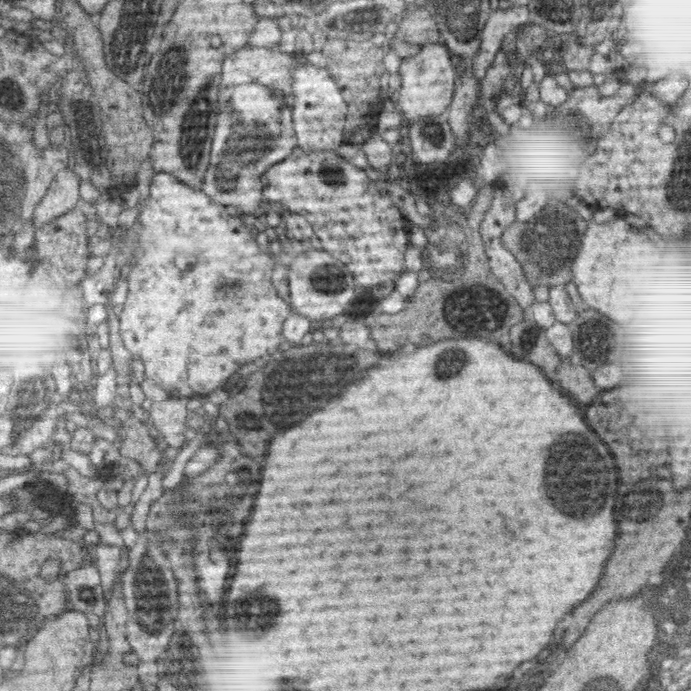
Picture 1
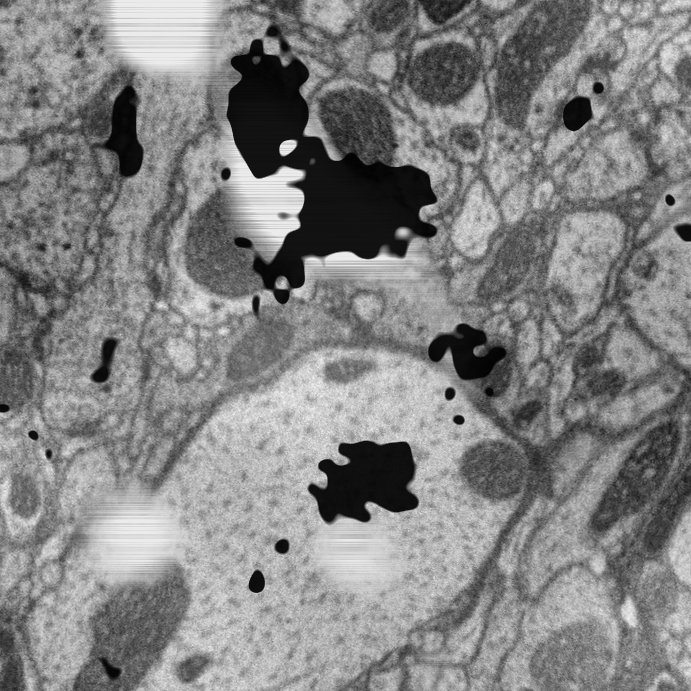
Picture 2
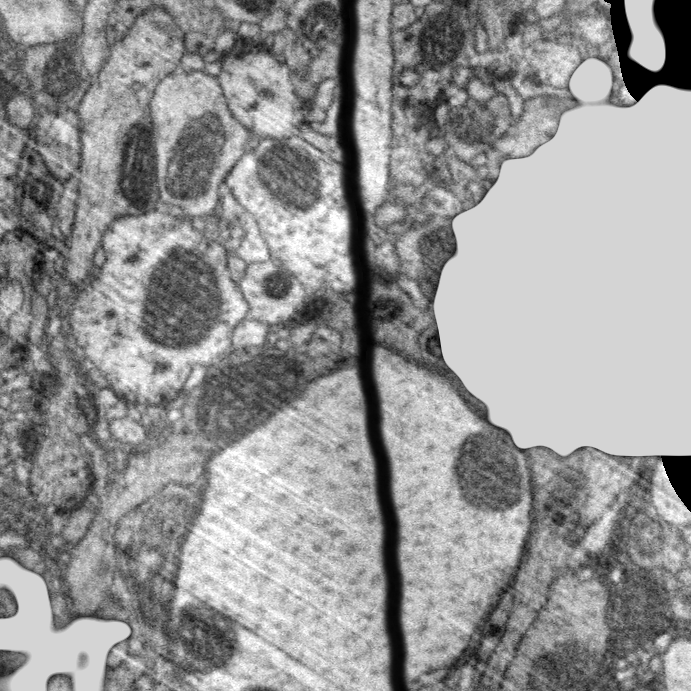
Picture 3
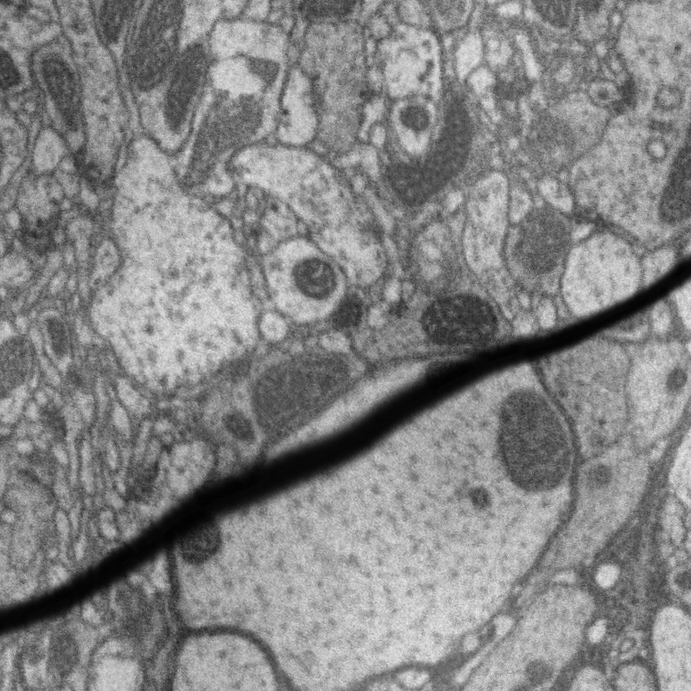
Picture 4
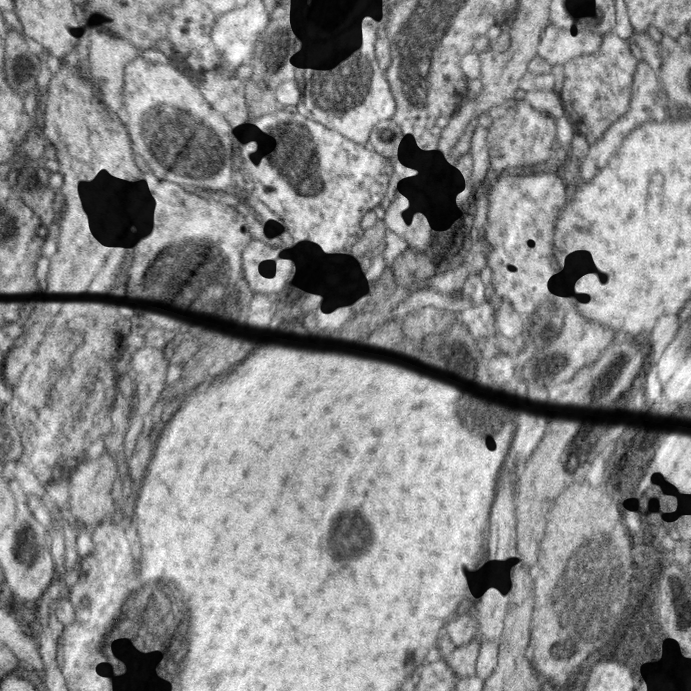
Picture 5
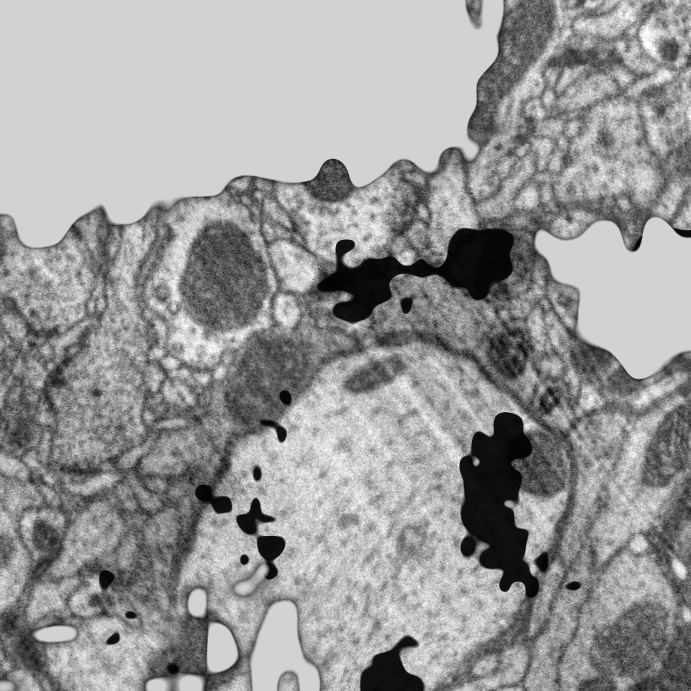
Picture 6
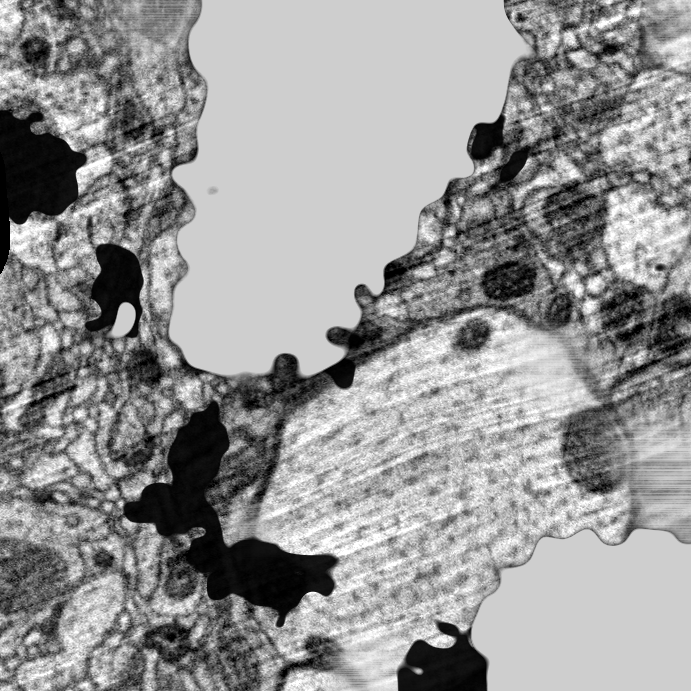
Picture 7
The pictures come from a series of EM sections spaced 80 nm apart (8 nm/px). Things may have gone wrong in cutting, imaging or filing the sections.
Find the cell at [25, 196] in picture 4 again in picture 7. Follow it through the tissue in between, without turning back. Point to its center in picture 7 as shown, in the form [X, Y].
[108, 201]

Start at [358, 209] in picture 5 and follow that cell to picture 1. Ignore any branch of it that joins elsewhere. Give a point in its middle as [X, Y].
[355, 220]

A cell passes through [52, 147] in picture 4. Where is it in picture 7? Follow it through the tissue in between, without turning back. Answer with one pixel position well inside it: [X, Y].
[99, 161]

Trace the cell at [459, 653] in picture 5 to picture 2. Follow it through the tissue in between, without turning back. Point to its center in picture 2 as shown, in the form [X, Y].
[420, 678]

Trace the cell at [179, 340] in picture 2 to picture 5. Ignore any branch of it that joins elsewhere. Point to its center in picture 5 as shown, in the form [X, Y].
[150, 383]

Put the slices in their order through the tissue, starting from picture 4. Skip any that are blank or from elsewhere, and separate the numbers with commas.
4, 1, 7, 3, 6, 2, 5

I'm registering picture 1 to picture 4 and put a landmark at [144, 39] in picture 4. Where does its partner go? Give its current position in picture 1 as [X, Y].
[158, 62]

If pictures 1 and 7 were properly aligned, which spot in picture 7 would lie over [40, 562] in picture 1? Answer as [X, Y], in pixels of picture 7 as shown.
[60, 532]

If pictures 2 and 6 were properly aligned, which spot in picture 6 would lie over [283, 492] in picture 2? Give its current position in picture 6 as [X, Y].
[316, 542]

